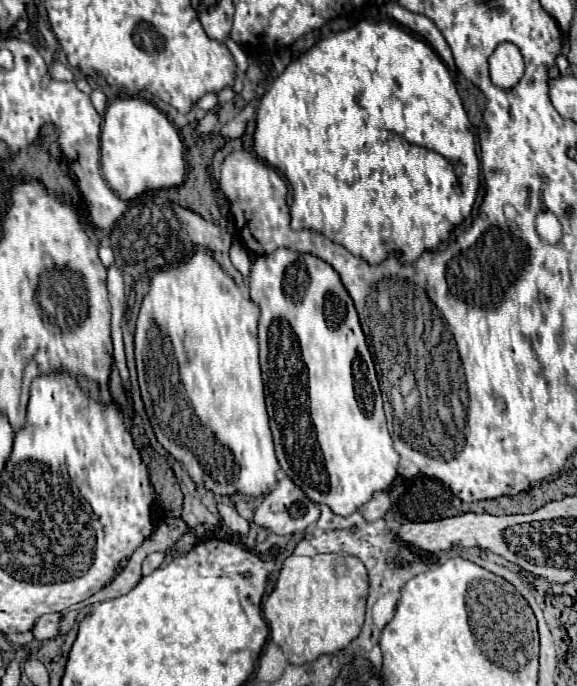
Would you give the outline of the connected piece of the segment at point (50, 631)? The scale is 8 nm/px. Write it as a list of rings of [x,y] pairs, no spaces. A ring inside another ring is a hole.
[[[47,614],[39,618],[31,632],[33,637],[41,642],[54,639],[59,632],[59,624],[61,624],[61,614]]]

